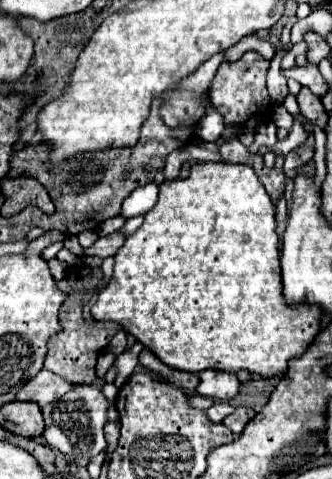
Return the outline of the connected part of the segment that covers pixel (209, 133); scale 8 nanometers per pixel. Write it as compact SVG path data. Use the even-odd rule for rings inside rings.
M209 108L209 112L205 114L205 118L197 124L197 134L209 142L209 140L219 140L221 138L221 132L225 128L225 122L221 118L221 114L213 108Z

